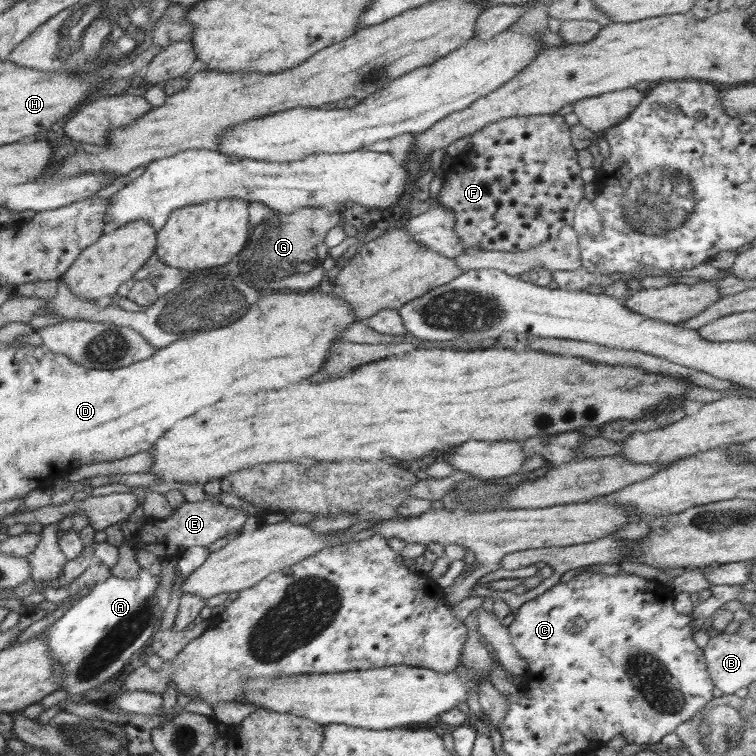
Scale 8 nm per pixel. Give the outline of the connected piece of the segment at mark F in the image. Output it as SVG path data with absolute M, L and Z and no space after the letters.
M558 114L522 116L504 118L491 122L474 134L470 135L470 143L462 152L453 157L448 169L444 173L444 184L439 192L439 204L448 207L455 216L455 231L460 237L465 253L474 255L482 250L486 252L528 252L538 248L541 242L557 239L558 233L565 226L572 226L574 222L574 210L584 196L584 181L580 177L582 168L578 165L578 149L572 144L570 127L565 119Z

